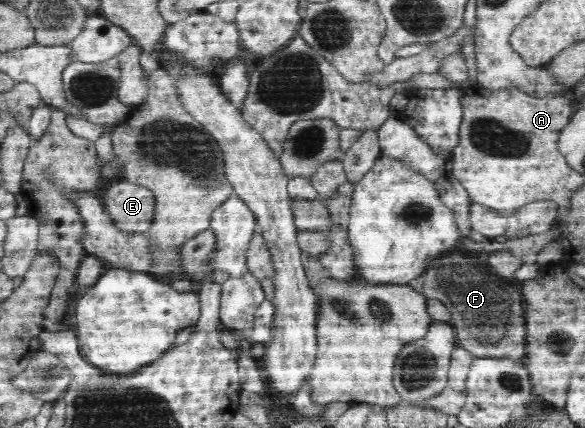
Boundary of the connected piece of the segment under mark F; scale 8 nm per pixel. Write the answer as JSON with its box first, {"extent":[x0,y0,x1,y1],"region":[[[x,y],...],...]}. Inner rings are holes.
{"extent":[409,253,526,358],"region":[[[458,253],[434,258],[429,267],[409,285],[428,299],[436,299],[452,312],[449,324],[453,327],[458,346],[475,357],[522,358],[526,354],[525,307],[520,290],[522,281],[498,274],[488,259],[464,257]],[[504,300],[504,304],[502,304]],[[516,322],[516,324],[514,324]]]}

